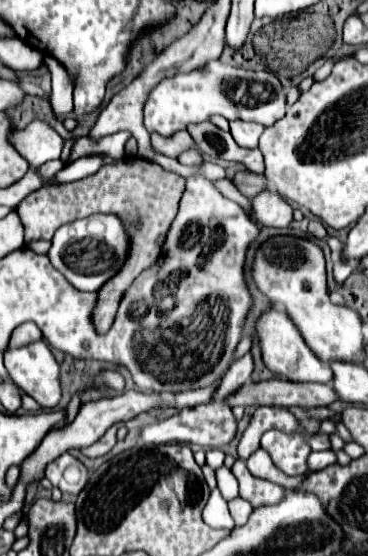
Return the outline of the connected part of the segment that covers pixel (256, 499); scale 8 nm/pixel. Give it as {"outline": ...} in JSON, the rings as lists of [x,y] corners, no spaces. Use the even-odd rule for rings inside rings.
{"outline":[[[237,460],[233,464],[233,474],[239,480],[241,498],[249,500],[253,504],[253,508],[263,506],[263,504],[271,504],[271,502],[279,502],[281,496],[283,496],[283,488],[281,486],[251,476],[251,472],[247,470],[243,460]]]}

